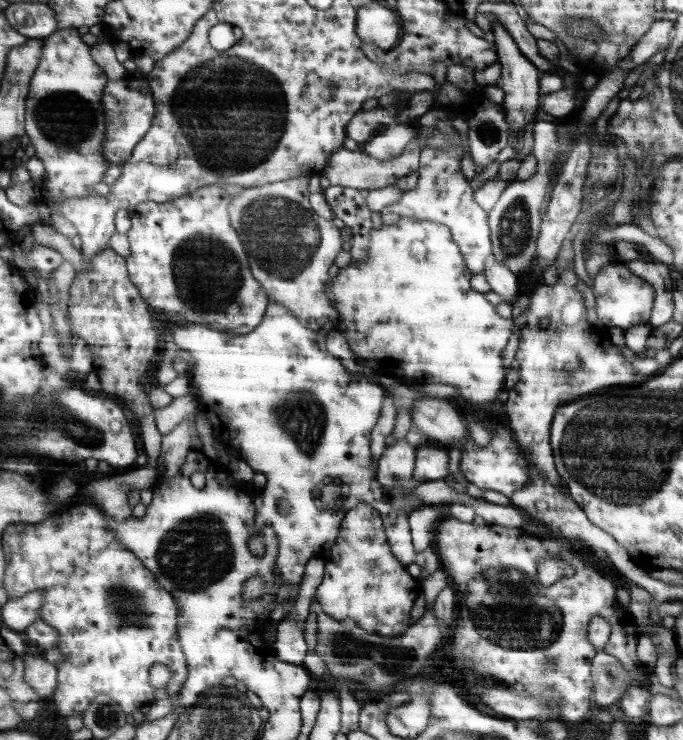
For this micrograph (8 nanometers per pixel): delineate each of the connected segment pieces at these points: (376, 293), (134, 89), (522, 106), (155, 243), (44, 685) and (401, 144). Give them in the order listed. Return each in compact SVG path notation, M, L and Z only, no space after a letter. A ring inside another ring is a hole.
M404 217L398 223L386 225L383 223L379 228L372 229L372 238L370 239L370 251L368 251L368 259L364 261L356 261L350 263L346 267L338 271L337 276L328 281L326 296L329 297L332 304L338 310L339 321L337 322L337 330L340 334L344 334L344 338L348 340L350 350L366 360L386 360L386 364L392 370L404 370L402 376L406 376L408 380L416 380L415 384L438 383L445 385L454 385L453 400L457 403L466 402L471 406L491 408L492 404L497 400L497 394L504 384L504 364L502 364L502 350L506 348L506 342L512 334L512 324L504 324L508 322L504 318L498 316L496 306L492 306L484 294L476 292L471 287L471 269L467 267L464 260L462 250L456 244L452 236L451 229L447 225L437 223L436 221L423 220Z
M127 72L124 78L110 81L102 99L102 110L107 116L107 142L104 143L104 156L110 161L110 166L122 166L127 163L140 140L154 126L155 106L151 83L146 74L136 77L134 72Z
M491 18L492 21L492 35L494 36L494 44L496 45L496 52L498 63L502 65L502 76L500 78L500 86L504 91L504 102L502 108L508 122L509 130L514 132L514 146L513 149L518 148L520 144L520 134L529 135L530 127L537 120L537 113L541 105L540 94L540 77L539 70L523 56L523 51L512 38L511 33L508 33L504 24L500 24L496 18Z
M208 186L208 188L200 188L200 192L194 192L192 196L184 196L180 200L173 200L167 203L158 204L156 201L142 201L136 204L136 208L131 209L131 227L127 232L127 237L130 245L130 256L128 256L128 272L131 272L131 280L136 280L136 287L140 288L140 294L144 300L148 300L148 304L152 304L154 312L162 312L166 316L166 320L178 320L182 318L184 322L194 322L194 324L208 324L208 328L216 328L220 332L228 332L232 336L240 336L240 334L248 334L252 332L260 323L263 322L262 318L266 315L266 306L268 298L266 292L262 290L262 285L259 280L255 279L254 274L250 274L248 268L248 260L246 258L246 247L243 244L242 238L239 236L238 230L231 224L230 208L230 194L226 194L222 188L218 186Z
M23 654L21 656L24 658L24 665L26 666L26 670L24 670L24 681L26 681L42 699L47 698L54 692L57 686L56 665L48 662L46 659L35 658L32 655Z
M410 123L390 125L361 145L361 150L376 160L394 159L414 138L414 126Z

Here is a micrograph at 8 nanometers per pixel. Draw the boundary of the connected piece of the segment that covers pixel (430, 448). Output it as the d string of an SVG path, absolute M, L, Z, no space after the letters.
M423 441L416 447L414 459L416 462L414 462L412 478L416 483L426 484L444 479L450 474L448 449L440 449L432 445L431 441Z

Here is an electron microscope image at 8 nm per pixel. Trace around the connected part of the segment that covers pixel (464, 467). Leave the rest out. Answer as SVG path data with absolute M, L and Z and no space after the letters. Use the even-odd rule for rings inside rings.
M500 423L495 428L492 426L490 442L483 448L480 448L471 438L464 442L461 447L460 468L475 487L489 494L492 492L490 496L494 493L502 493L509 498L514 491L525 487L530 478L526 457L520 452L515 440L511 438L510 431Z

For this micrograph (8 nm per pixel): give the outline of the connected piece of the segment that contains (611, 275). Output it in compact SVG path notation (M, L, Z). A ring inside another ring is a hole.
M617 261L602 266L596 273L592 290L602 331L611 328L621 328L625 331L638 325L649 324L655 304L655 288L622 262Z

